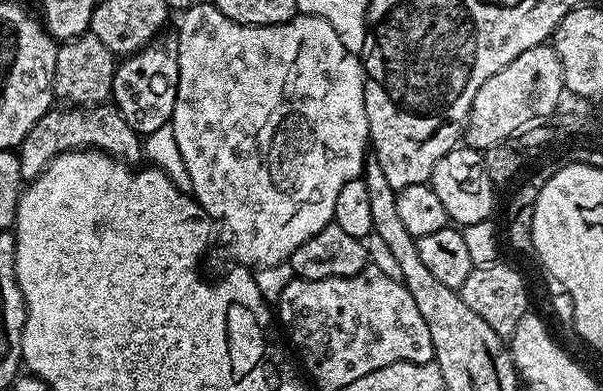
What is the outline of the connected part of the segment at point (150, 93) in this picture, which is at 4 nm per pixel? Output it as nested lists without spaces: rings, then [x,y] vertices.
[[[165,31],[118,64],[113,76],[111,101],[117,106],[119,115],[127,119],[131,131],[146,135],[172,122],[178,87],[179,43],[176,32]]]

